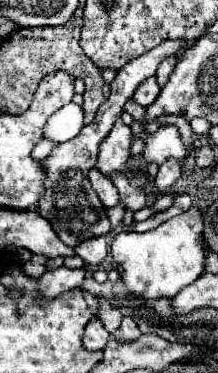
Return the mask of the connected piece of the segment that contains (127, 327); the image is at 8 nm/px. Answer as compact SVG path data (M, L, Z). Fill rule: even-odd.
M124 318L118 332L120 332L120 336L118 336L120 342L132 342L134 338L140 336L140 328L136 326L136 322L132 318Z

